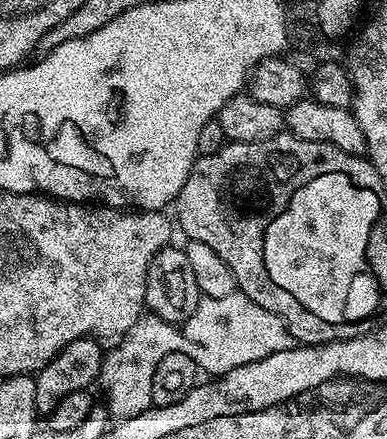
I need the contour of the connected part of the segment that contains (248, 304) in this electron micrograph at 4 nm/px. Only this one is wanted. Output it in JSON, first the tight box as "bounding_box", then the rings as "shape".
{"bounding_box":[99,292,295,421],"shape":[[[235,292],[232,296],[220,296],[219,298],[203,298],[199,300],[198,307],[188,320],[183,323],[170,323],[153,314],[143,315],[134,325],[132,336],[123,337],[111,351],[103,355],[101,372],[99,374],[99,387],[104,388],[106,394],[105,403],[111,413],[111,417],[117,421],[130,419],[132,416],[142,415],[151,409],[153,402],[152,379],[156,368],[166,358],[177,355],[186,355],[197,364],[199,371],[208,373],[210,376],[227,374],[232,368],[240,368],[252,364],[256,360],[264,360],[264,356],[272,356],[272,352],[284,352],[295,346],[295,340],[288,332],[285,322],[277,318],[268,308],[260,308],[248,296]]]}

